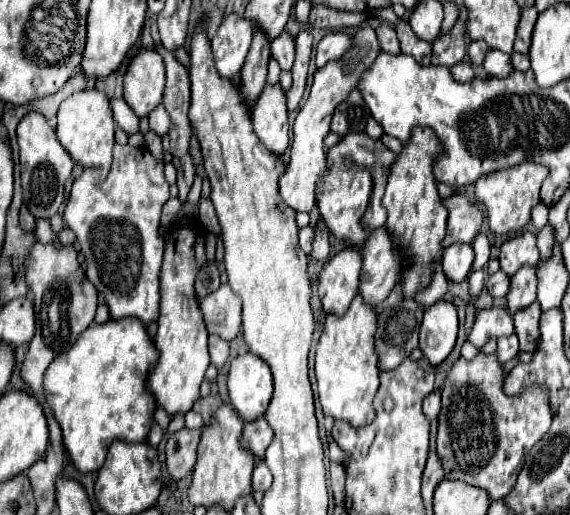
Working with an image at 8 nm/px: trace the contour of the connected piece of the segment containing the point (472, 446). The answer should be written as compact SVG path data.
M478 351L474 359L460 357L448 371L446 381L442 385L442 413L438 417L438 441L436 453L442 461L442 469L448 479L462 481L480 489L486 489L490 499L504 499L518 479L518 473L524 465L524 455L546 435L552 423L548 395L546 391L532 387L530 393L520 397L510 397L504 393L504 365L496 355L488 355Z

